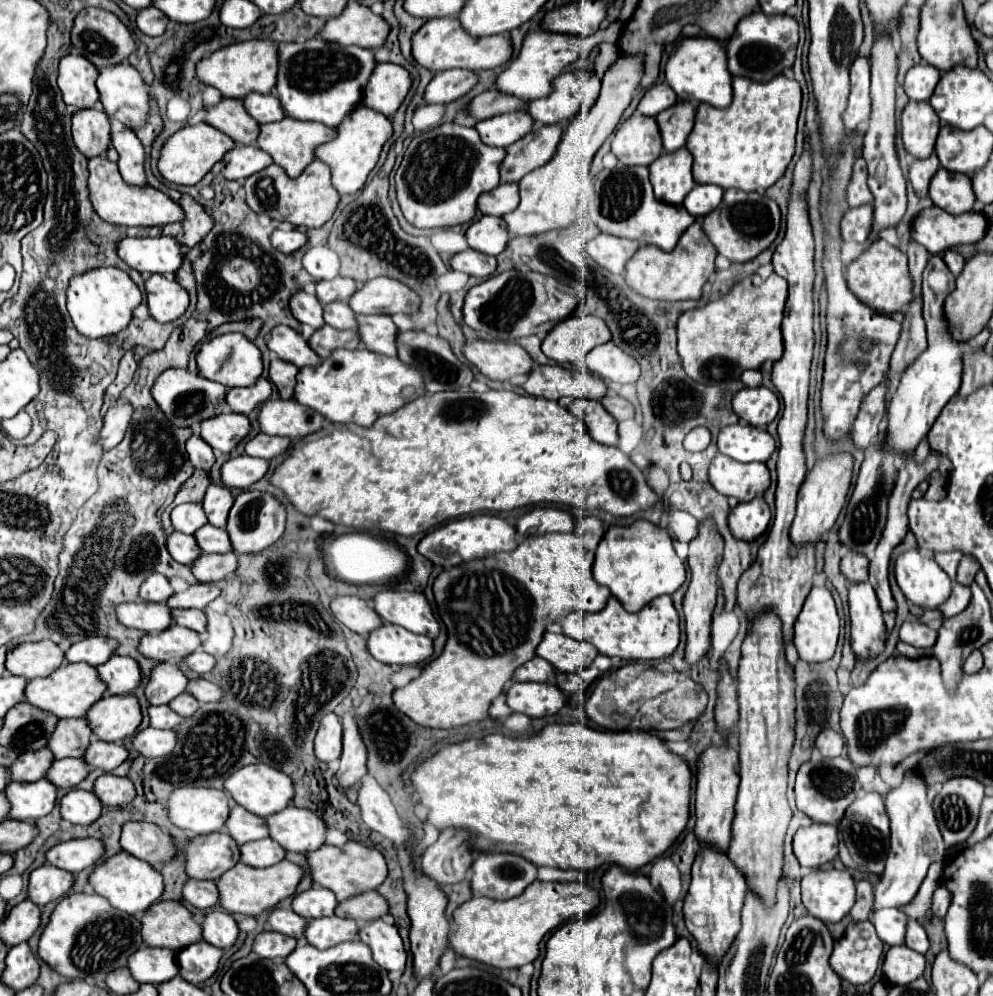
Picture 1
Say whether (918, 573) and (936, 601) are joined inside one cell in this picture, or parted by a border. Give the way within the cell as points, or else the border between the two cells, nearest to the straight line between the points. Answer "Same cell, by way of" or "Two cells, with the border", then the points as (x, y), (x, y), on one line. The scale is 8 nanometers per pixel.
Same cell, by way of (925, 587)

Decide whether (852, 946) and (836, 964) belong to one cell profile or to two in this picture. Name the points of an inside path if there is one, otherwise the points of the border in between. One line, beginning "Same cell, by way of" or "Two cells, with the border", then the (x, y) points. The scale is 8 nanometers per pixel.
Same cell, by way of (841, 953)

